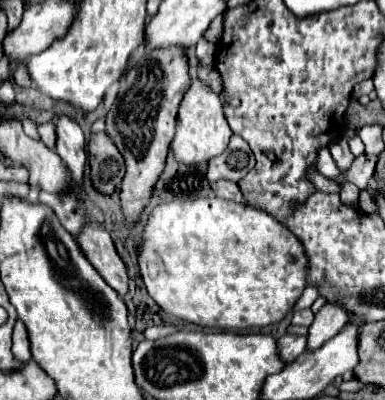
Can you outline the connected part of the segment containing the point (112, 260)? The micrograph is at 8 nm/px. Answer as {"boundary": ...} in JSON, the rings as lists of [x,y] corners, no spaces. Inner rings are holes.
{"boundary":[[[88,222],[76,236],[90,264],[124,298],[128,292],[128,272],[120,260],[110,234],[96,222]]]}

